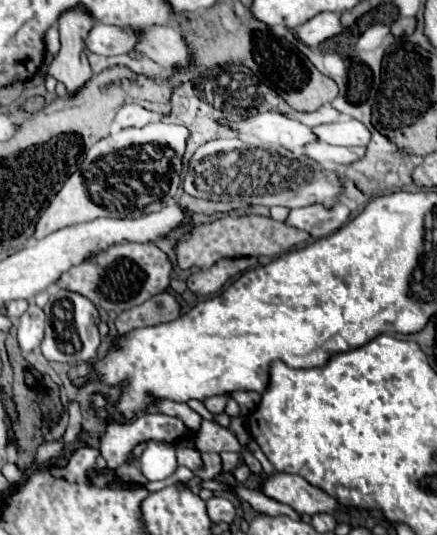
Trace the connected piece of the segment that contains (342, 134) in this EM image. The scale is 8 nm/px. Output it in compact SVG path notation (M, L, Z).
M352 118L314 126L312 132L316 134L316 140L322 140L332 146L366 146L370 142L370 132L366 130L366 126Z

